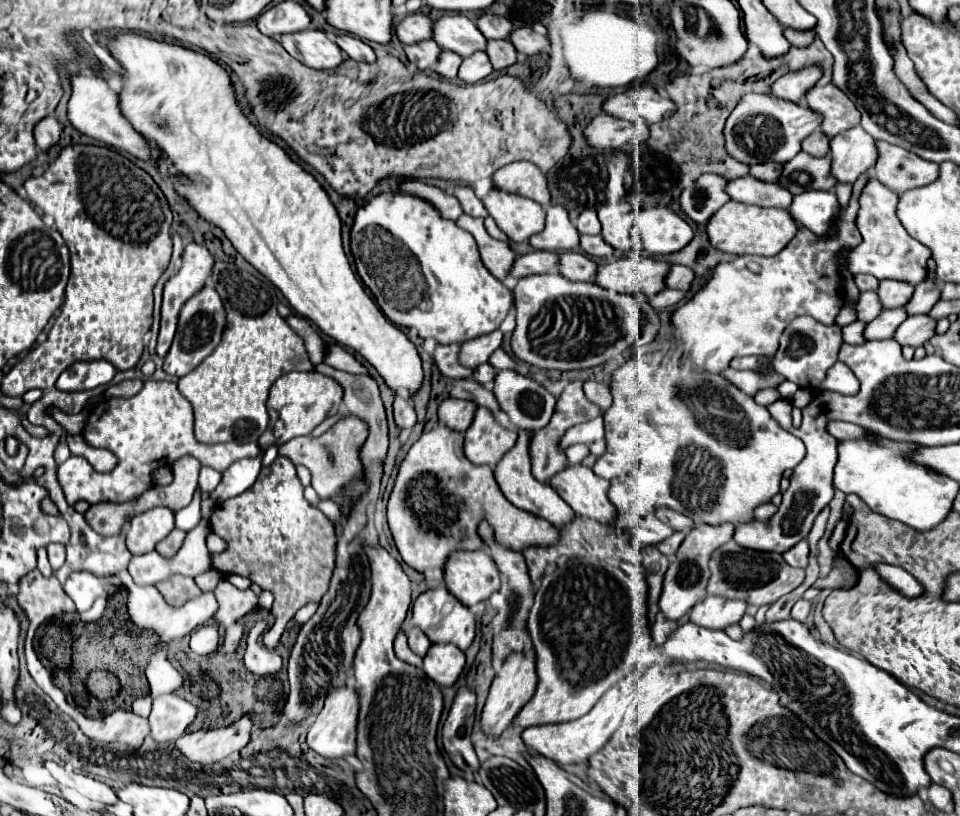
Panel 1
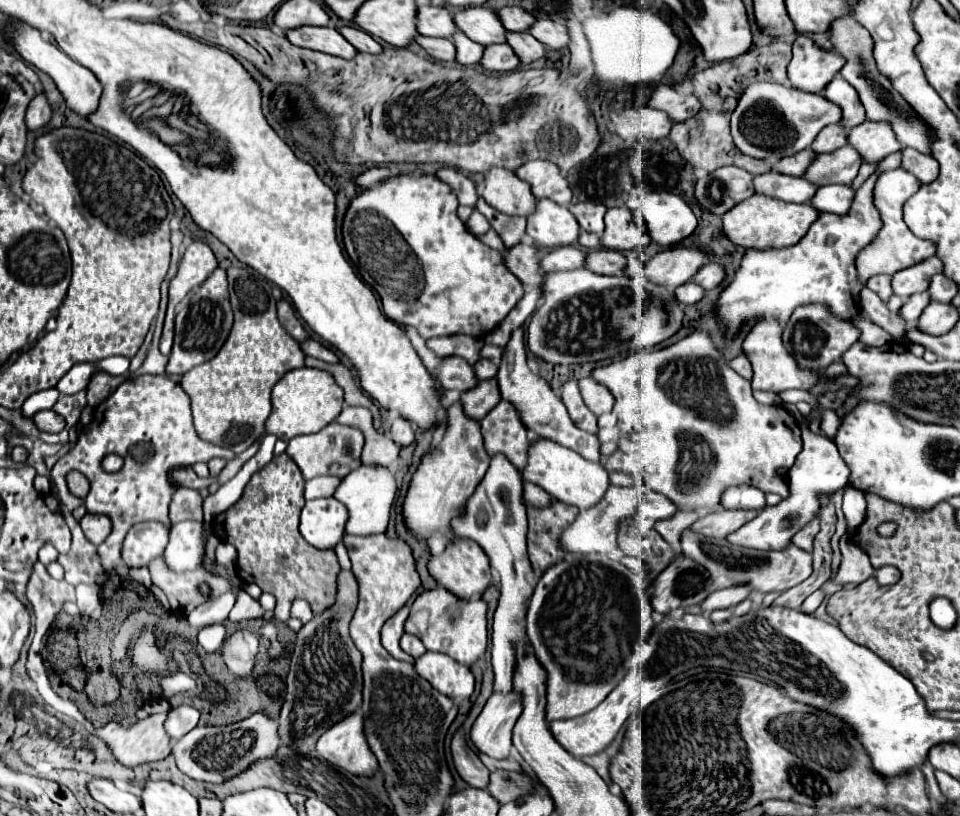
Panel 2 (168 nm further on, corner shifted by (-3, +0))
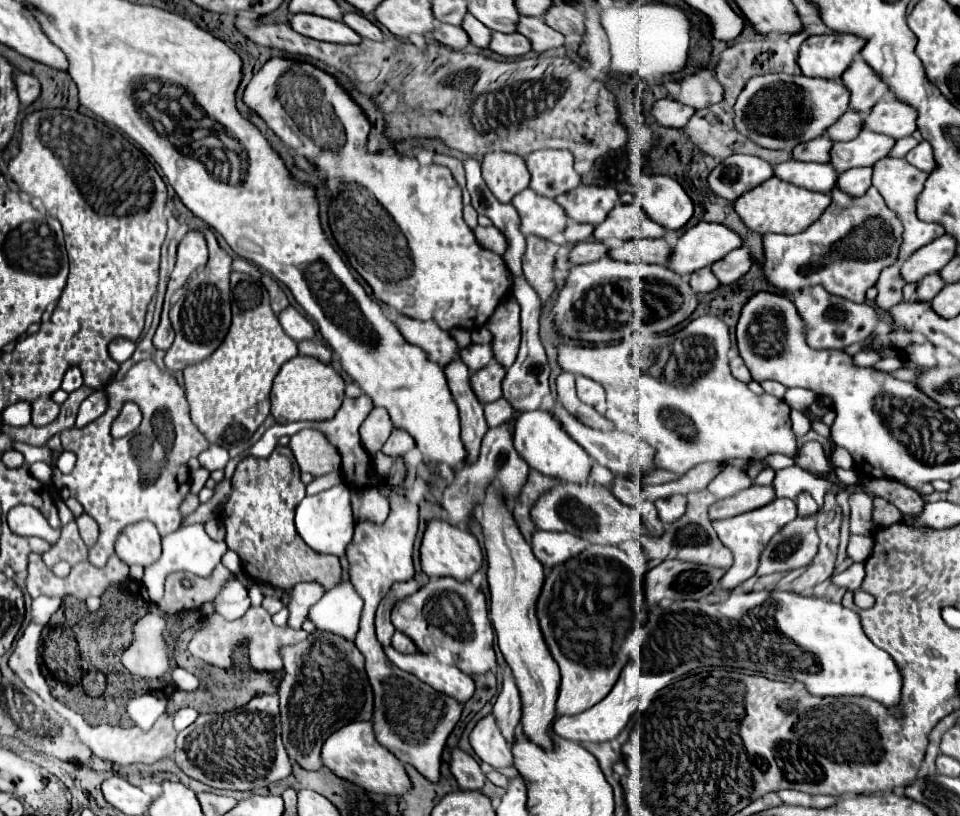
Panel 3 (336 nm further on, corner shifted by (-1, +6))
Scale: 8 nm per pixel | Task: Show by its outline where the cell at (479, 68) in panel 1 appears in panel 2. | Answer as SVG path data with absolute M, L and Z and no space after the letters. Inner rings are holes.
M491 44L485 48L481 64L485 70L509 72L519 66L519 58L513 54L513 48L509 44Z

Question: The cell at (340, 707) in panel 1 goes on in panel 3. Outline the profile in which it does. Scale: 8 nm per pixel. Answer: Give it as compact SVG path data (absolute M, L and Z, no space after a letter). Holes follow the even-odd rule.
M351 722L339 728L337 732L333 732L321 748L321 758L323 758L323 764L329 770L333 770L337 776L359 784L367 792L399 796L411 788L411 782L405 774L403 764L395 760L395 756L391 756L391 752L387 752L387 748L383 748L375 740L371 722Z

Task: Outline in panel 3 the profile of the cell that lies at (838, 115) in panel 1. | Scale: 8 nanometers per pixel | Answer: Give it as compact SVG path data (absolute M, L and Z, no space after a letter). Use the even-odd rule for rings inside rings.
M855 56L851 66L841 74L839 80L851 94L849 108L859 114L867 114L869 108L889 92L889 88L875 76L875 72L867 68L867 64L863 64L863 58L859 56Z

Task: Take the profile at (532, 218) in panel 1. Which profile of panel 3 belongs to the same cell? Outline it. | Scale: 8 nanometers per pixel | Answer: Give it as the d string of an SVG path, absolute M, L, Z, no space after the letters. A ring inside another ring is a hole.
M491 152L483 158L483 178L499 202L511 202L529 186L525 160L509 152Z

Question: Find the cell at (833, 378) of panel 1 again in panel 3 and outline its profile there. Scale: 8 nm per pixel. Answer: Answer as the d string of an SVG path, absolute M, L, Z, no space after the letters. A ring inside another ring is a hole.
M892 357L880 360L873 368L879 371L892 372L904 368L904 364L899 358Z

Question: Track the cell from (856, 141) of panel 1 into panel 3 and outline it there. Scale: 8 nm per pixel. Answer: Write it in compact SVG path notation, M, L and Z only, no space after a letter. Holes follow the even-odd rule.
M883 98L867 116L863 116L863 128L885 134L893 140L901 140L915 132L915 110L895 98Z

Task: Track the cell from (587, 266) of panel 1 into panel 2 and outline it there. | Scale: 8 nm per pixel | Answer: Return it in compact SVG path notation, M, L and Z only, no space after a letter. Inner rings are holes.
M605 248L591 250L587 256L587 268L597 274L623 274L627 268L627 258L623 256L623 252L615 250L605 250Z

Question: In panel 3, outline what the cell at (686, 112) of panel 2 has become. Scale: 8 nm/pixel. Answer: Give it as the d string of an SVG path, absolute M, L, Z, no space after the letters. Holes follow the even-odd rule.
M693 74L693 76L679 80L679 86L681 86L681 90L675 96L675 100L685 106L691 106L695 110L707 108L707 106L723 100L723 88L719 88L719 84L715 82L713 76L695 76Z

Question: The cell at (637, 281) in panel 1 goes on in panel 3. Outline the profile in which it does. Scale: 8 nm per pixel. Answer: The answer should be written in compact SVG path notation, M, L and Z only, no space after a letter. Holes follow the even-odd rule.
M699 222L689 228L673 246L667 268L679 276L689 276L699 268L711 266L727 252L741 246L741 238L723 224Z

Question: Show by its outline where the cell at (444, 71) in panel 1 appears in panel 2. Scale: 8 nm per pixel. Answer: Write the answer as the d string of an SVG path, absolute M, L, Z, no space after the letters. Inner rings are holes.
M457 30L453 34L453 42L457 46L457 62L461 66L471 66L471 64L477 64L483 56L483 50L485 46L473 42L471 38L467 38L465 34L461 34L461 30Z

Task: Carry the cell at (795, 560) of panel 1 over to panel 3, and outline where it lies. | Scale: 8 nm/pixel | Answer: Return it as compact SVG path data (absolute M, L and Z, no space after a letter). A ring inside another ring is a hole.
M801 494L801 496L797 498L797 506L799 506L799 516L801 516L801 518L815 516L815 514L817 514L817 510L819 510L817 502L815 502L809 494Z

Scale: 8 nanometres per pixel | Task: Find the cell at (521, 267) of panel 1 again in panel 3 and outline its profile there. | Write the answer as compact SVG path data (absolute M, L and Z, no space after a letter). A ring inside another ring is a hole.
M579 242L571 248L571 252L567 254L571 266L581 266L587 262L595 262L599 258L603 258L607 254L607 246L601 242Z

